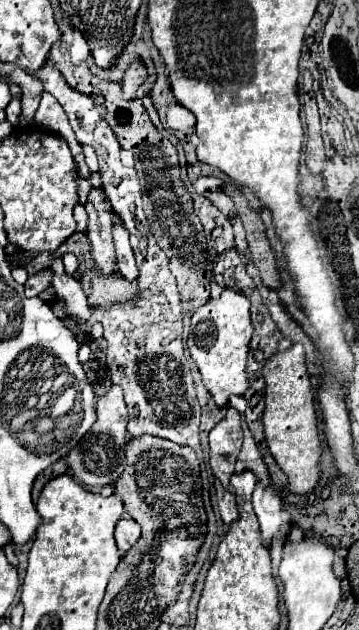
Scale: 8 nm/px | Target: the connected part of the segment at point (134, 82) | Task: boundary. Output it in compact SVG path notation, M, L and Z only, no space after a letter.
M132 61L130 67L128 67L126 73L124 73L124 79L122 79L122 93L136 97L134 93L136 93L138 85L140 85L144 79L146 79L146 69L142 67L140 61Z

